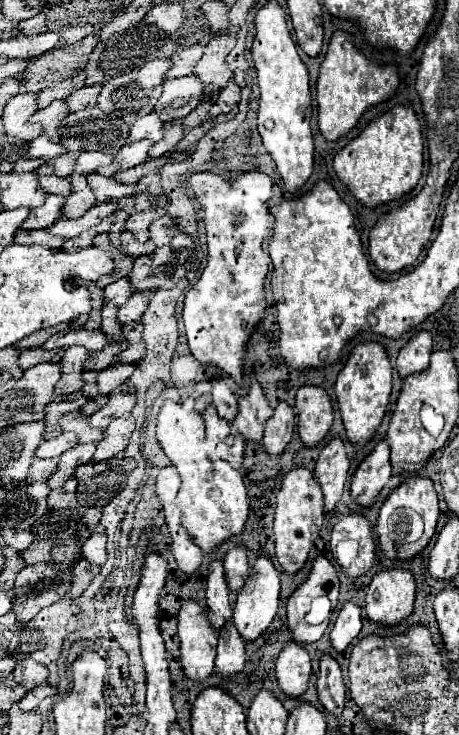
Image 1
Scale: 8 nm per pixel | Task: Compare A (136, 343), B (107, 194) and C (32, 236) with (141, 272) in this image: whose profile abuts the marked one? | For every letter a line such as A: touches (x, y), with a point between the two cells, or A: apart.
A: apart
B: apart
C: apart

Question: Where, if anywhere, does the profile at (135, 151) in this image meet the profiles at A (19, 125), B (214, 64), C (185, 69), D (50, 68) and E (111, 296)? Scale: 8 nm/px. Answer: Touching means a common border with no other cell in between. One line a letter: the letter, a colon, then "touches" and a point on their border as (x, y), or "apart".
A: apart
B: apart
C: apart
D: apart
E: apart

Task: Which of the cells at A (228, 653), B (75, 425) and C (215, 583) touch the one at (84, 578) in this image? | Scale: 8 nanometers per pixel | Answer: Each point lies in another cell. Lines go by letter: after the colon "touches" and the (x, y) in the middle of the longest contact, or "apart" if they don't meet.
A: apart
B: apart
C: apart

